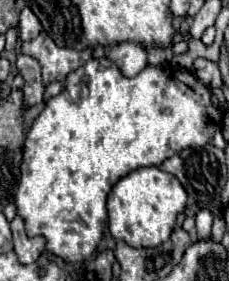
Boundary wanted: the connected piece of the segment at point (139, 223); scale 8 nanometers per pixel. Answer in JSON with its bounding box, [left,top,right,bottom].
[108,166,186,248]

